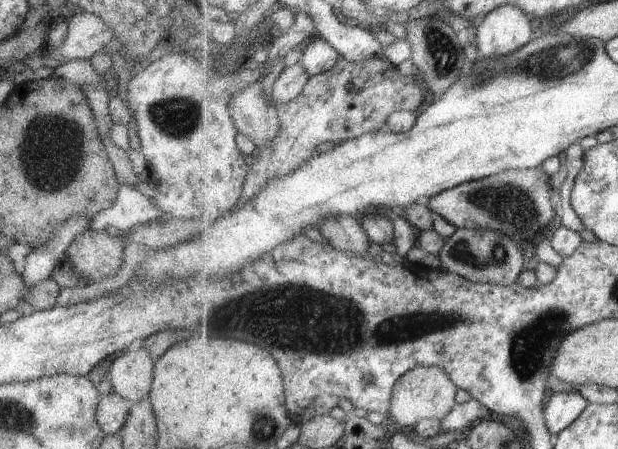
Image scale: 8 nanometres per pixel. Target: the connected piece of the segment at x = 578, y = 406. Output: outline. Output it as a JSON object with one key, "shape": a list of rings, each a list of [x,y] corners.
{"shape":[[[577,391],[574,393],[554,392],[545,407],[545,418],[549,430],[552,433],[560,433],[576,421],[590,403],[591,401]]]}

